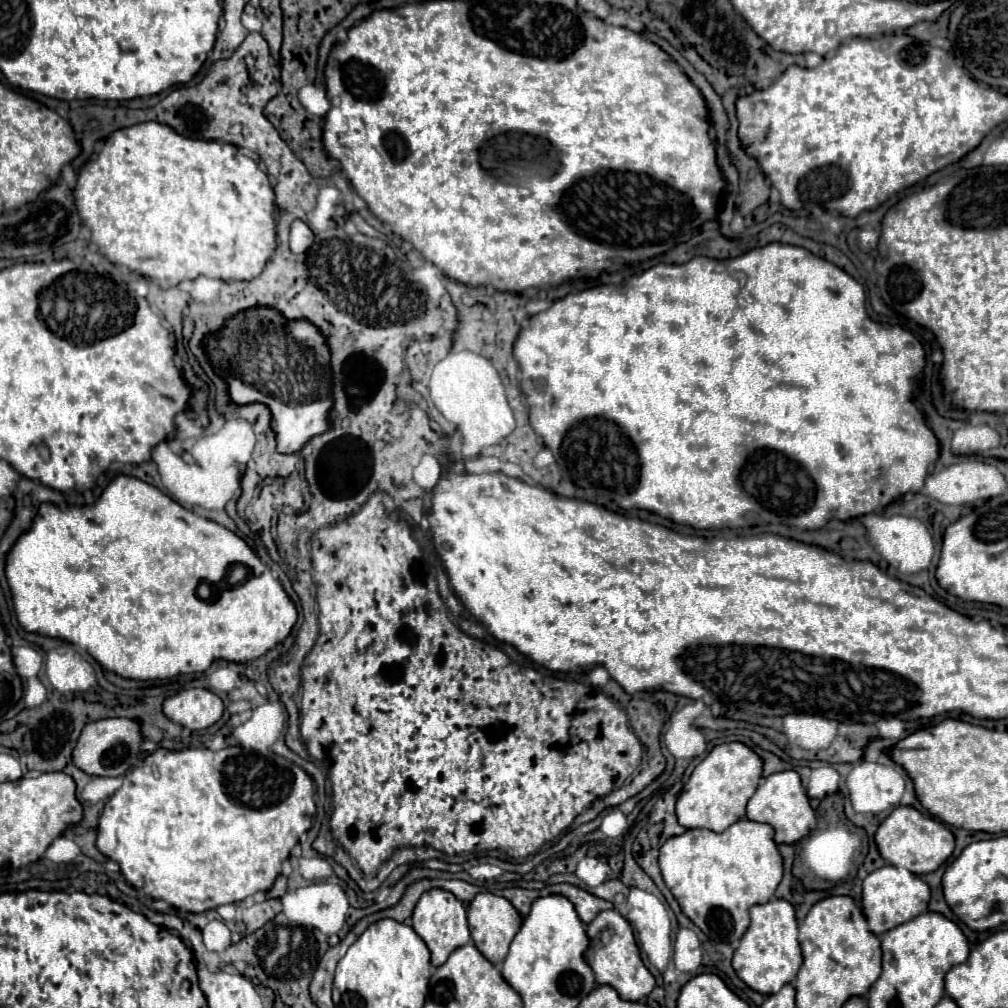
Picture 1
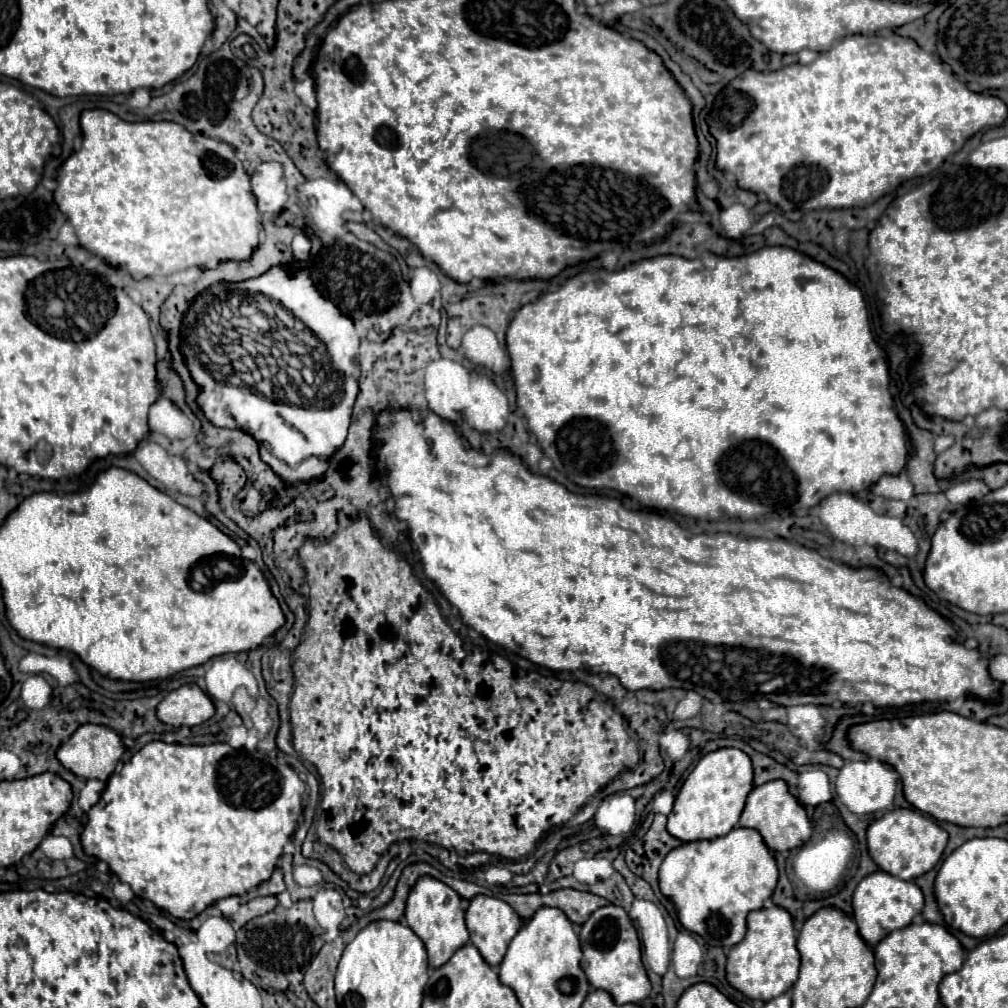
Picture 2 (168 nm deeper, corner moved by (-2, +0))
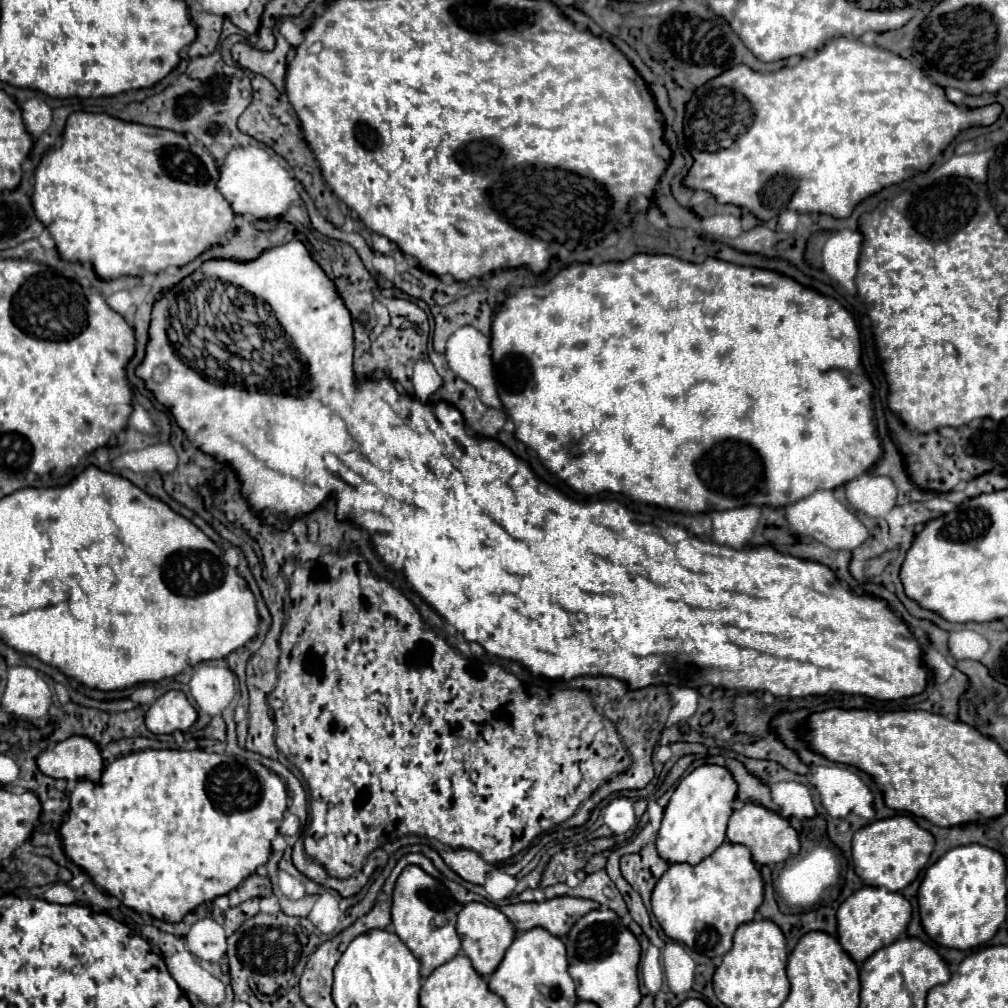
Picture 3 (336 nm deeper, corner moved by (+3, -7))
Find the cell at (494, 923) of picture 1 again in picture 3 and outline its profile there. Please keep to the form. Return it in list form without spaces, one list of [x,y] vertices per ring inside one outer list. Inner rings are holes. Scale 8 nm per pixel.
[[[470,902],[460,910],[456,932],[462,940],[464,954],[472,960],[474,970],[482,976],[490,976],[498,968],[498,964],[504,958],[504,952],[508,950],[508,946],[512,944],[514,934],[516,934],[510,920],[498,908],[486,906],[482,902]]]

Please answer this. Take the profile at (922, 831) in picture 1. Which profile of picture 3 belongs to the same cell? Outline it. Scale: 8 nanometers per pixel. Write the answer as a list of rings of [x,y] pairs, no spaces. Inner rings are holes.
[[[892,816],[876,820],[860,828],[852,838],[852,860],[856,874],[866,886],[880,886],[892,892],[900,892],[910,882],[914,882],[920,870],[930,860],[934,850],[934,836],[920,828],[910,816]]]

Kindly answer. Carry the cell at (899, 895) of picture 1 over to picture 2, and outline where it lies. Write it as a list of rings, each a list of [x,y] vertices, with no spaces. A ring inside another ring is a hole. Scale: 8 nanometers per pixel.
[[[885,871],[867,875],[853,893],[853,921],[857,923],[859,935],[869,947],[875,947],[889,931],[907,927],[915,915],[923,909],[923,893],[913,881],[901,881]]]

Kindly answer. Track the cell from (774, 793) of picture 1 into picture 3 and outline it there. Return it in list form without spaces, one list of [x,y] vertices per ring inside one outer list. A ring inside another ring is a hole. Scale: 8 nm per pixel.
[[[746,802],[738,810],[732,812],[726,836],[734,844],[748,846],[752,850],[752,858],[758,866],[784,862],[790,856],[796,856],[800,850],[798,832],[790,826],[790,822],[786,818],[782,818],[778,812],[772,812],[772,810],[768,810],[760,804],[754,804],[754,802]]]

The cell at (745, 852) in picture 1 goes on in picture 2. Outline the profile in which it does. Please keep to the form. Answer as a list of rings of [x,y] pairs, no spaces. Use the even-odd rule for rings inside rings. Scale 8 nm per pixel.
[[[735,827],[731,833],[717,837],[713,841],[695,841],[695,843],[683,843],[679,849],[673,849],[661,869],[659,869],[659,889],[663,897],[667,897],[679,917],[679,923],[691,931],[701,935],[709,945],[721,945],[721,947],[733,947],[737,945],[747,931],[747,913],[761,909],[765,899],[771,897],[775,885],[777,885],[777,865],[771,857],[767,845],[763,843],[761,835],[755,829]]]

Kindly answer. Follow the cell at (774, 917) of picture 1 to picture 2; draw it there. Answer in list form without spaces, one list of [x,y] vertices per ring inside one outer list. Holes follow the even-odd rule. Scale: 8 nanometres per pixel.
[[[783,907],[759,909],[747,915],[747,935],[727,957],[727,981],[751,999],[771,1001],[787,993],[799,975],[799,953],[795,949],[793,919]]]

